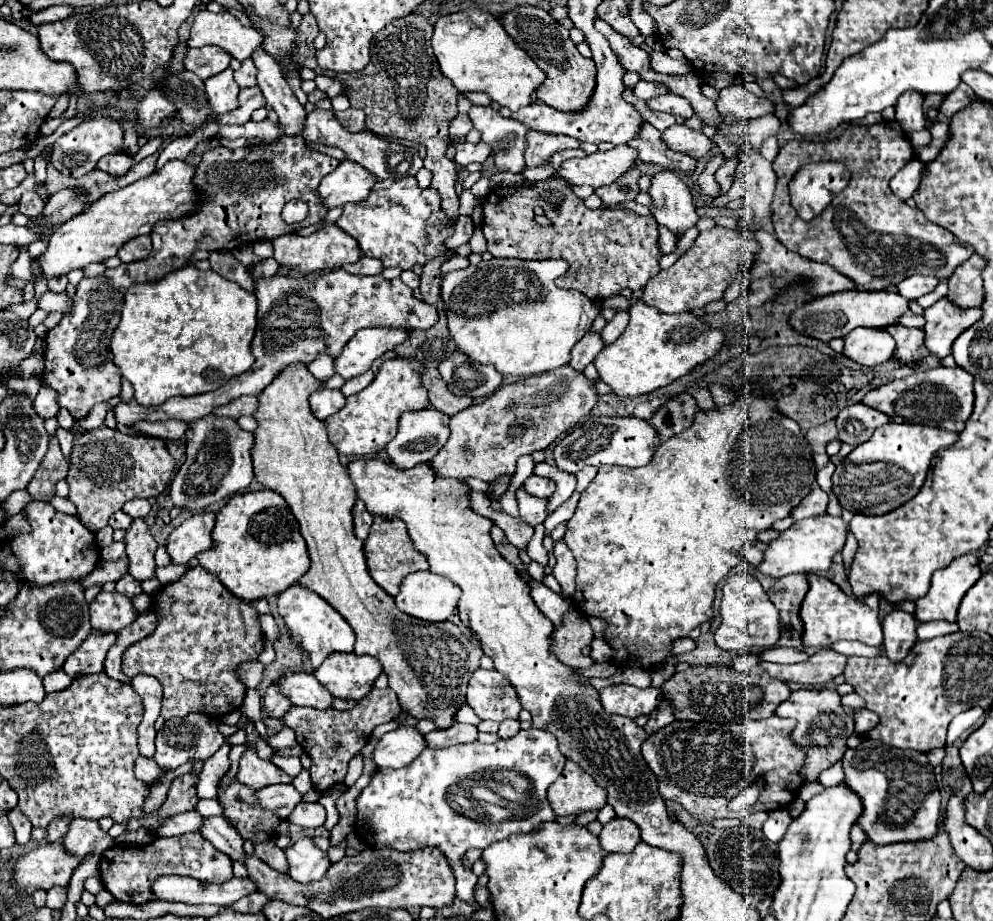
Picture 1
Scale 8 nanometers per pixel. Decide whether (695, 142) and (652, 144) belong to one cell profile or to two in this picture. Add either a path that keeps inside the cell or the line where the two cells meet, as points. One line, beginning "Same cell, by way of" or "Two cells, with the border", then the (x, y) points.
Two cells, with the border (662, 132), (662, 141), (665, 142), (668, 149), (685, 153), (697, 160)

